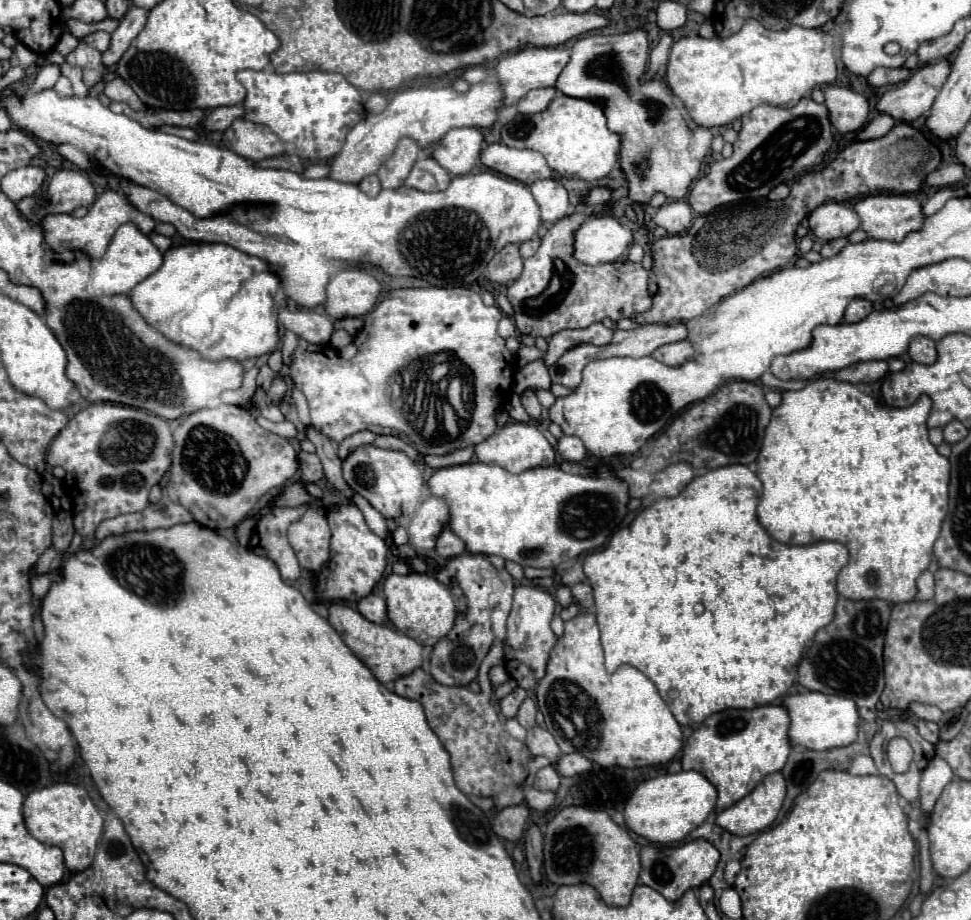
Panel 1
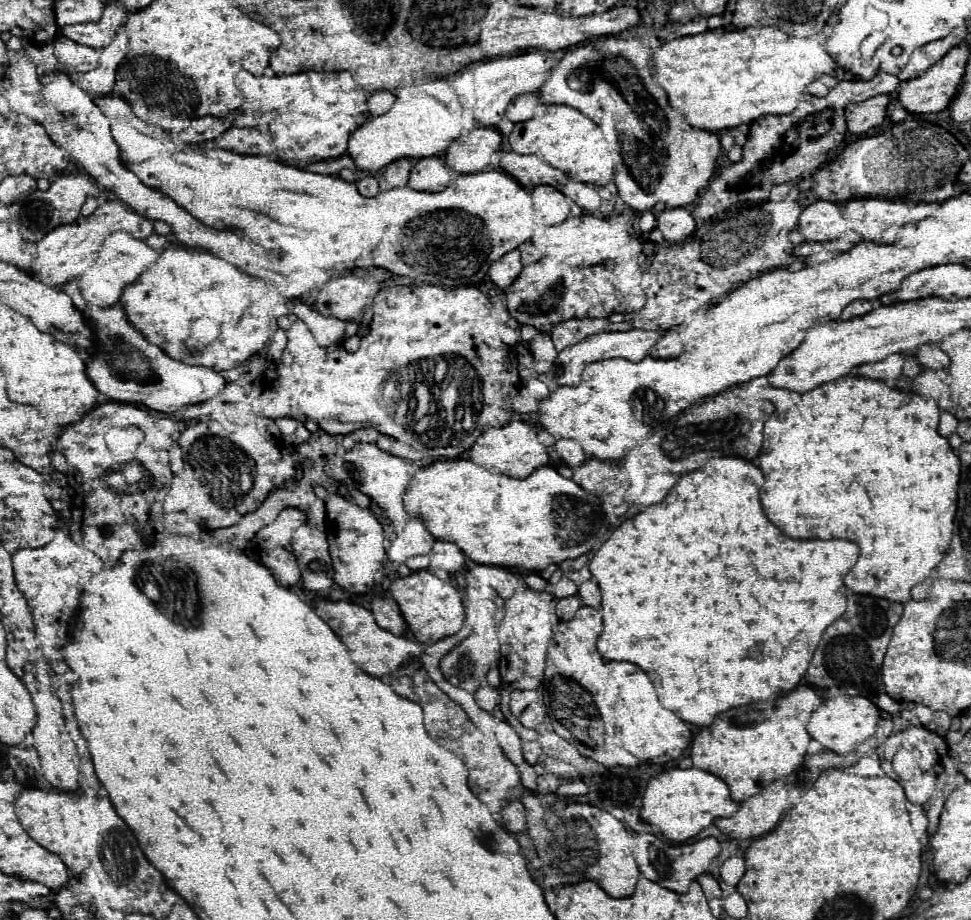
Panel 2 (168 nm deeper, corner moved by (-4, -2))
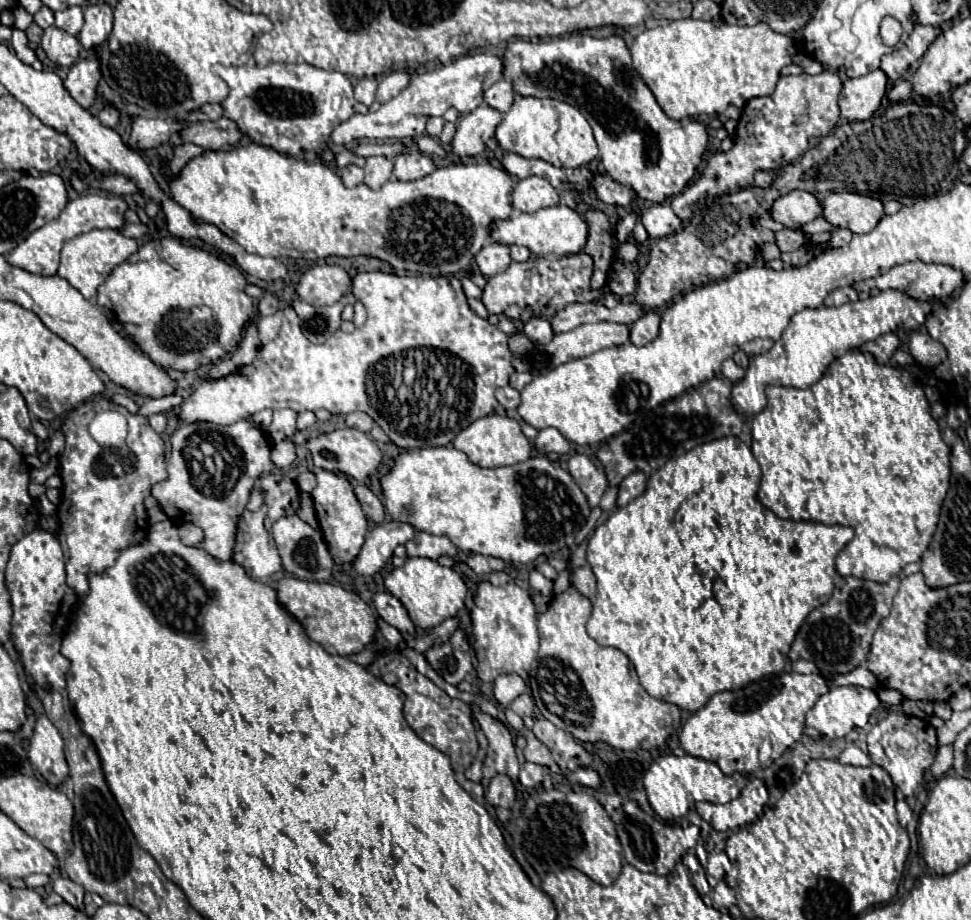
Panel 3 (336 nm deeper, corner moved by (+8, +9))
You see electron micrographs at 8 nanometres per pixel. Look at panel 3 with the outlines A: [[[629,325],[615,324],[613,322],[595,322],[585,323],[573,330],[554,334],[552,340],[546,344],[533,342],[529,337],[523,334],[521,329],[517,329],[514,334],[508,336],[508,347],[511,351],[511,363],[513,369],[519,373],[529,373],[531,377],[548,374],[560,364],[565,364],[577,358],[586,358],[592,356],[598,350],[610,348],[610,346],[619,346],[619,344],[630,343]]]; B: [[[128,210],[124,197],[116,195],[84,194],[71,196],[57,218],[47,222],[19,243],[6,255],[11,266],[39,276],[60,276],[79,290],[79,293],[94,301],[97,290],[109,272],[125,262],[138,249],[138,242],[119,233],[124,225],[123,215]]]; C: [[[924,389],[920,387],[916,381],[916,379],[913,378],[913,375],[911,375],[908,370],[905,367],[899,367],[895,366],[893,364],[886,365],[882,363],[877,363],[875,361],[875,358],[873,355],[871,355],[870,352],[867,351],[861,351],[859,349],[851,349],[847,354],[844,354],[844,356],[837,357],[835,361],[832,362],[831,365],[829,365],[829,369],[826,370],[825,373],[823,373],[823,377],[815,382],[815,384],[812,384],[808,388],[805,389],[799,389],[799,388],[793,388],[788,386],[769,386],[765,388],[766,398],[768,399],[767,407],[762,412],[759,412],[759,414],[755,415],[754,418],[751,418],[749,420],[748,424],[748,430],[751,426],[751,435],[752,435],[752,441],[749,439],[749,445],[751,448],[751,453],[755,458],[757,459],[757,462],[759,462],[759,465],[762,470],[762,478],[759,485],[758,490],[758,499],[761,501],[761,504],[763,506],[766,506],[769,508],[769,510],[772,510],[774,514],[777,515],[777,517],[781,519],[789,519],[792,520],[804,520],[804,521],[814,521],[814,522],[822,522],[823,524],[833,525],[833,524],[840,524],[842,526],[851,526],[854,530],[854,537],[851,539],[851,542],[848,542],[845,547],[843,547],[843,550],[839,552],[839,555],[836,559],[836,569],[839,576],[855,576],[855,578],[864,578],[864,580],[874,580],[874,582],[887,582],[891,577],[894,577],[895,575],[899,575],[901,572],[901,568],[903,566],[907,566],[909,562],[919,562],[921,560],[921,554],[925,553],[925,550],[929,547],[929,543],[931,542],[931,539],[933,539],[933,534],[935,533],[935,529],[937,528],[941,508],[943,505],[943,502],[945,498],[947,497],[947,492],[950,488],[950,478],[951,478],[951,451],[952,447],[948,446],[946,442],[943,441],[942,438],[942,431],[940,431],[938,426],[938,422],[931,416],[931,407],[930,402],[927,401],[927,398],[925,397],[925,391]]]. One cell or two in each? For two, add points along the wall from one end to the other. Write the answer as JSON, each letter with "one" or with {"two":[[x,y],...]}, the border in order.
{"A":"one","B":{"two":[[117,231],[111,228],[95,228],[71,237],[60,248],[56,274]]},"C":"one"}

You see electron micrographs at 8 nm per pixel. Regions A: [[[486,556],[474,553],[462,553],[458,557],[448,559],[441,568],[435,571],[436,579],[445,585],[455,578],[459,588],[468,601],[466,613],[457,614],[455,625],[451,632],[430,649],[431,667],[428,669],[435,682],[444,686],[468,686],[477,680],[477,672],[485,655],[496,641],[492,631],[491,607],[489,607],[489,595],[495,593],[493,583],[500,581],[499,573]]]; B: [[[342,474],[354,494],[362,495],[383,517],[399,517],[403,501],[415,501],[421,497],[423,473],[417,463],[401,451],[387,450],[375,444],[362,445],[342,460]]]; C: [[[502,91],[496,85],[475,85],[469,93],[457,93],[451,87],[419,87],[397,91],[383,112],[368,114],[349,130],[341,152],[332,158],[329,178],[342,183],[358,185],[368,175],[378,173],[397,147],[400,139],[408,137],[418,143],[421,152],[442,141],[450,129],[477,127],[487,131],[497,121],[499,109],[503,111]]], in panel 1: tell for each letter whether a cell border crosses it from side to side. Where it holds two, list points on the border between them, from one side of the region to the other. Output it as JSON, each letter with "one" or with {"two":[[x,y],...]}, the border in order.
{"A":"one","B":"one","C":"one"}

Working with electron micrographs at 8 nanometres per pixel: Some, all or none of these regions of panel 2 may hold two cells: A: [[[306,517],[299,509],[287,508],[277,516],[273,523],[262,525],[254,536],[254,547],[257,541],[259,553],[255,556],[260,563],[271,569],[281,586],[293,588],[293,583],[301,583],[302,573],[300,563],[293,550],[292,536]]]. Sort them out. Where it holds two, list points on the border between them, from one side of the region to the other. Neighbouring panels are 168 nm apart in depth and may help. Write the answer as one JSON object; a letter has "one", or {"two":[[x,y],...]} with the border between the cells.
{"A":"one"}

